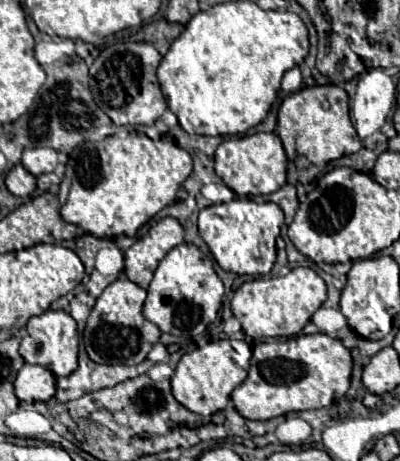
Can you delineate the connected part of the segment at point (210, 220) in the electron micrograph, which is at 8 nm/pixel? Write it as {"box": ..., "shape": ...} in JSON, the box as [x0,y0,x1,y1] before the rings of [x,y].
{"box":[199,199,283,275],"shape":[[[233,199],[205,207],[199,213],[199,233],[211,249],[217,265],[237,275],[265,275],[275,263],[275,239],[283,223],[281,207],[275,203],[255,203],[251,199]]]}

